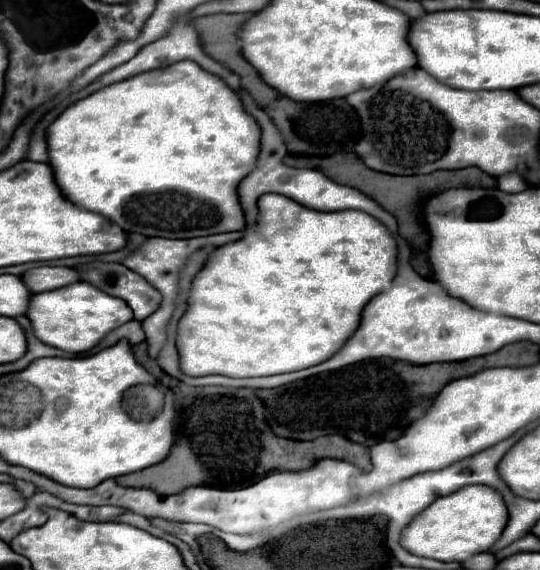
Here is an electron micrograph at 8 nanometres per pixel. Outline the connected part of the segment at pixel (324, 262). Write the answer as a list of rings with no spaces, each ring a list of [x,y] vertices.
[[[263,194],[257,202],[257,208],[259,208],[259,216],[257,216],[255,228],[249,230],[241,240],[215,248],[213,254],[209,256],[207,264],[203,266],[203,270],[197,272],[197,276],[191,282],[187,310],[185,310],[183,318],[179,320],[177,342],[175,342],[175,346],[179,350],[179,358],[181,358],[181,370],[187,376],[207,376],[207,374],[221,374],[221,376],[229,376],[229,378],[273,376],[273,374],[295,372],[295,370],[303,370],[303,368],[321,364],[327,358],[331,358],[347,342],[347,338],[359,326],[363,306],[375,294],[379,294],[393,280],[393,276],[397,272],[397,244],[395,244],[393,236],[387,232],[387,228],[379,220],[371,218],[365,212],[359,212],[359,210],[317,212],[317,210],[303,208],[301,204],[297,204],[291,198],[281,196],[281,194]]]

